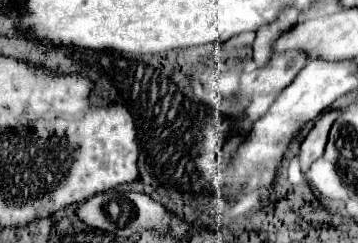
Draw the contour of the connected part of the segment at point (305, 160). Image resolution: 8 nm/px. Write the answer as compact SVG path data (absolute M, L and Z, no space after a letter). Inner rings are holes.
M335 111L321 115L315 121L315 125L311 127L311 131L307 133L307 137L303 139L301 153L299 153L299 163L301 163L301 171L303 173L307 173L311 163L317 161L323 155L323 149L325 149L325 143L327 143L327 133L329 133L335 117L337 117Z

